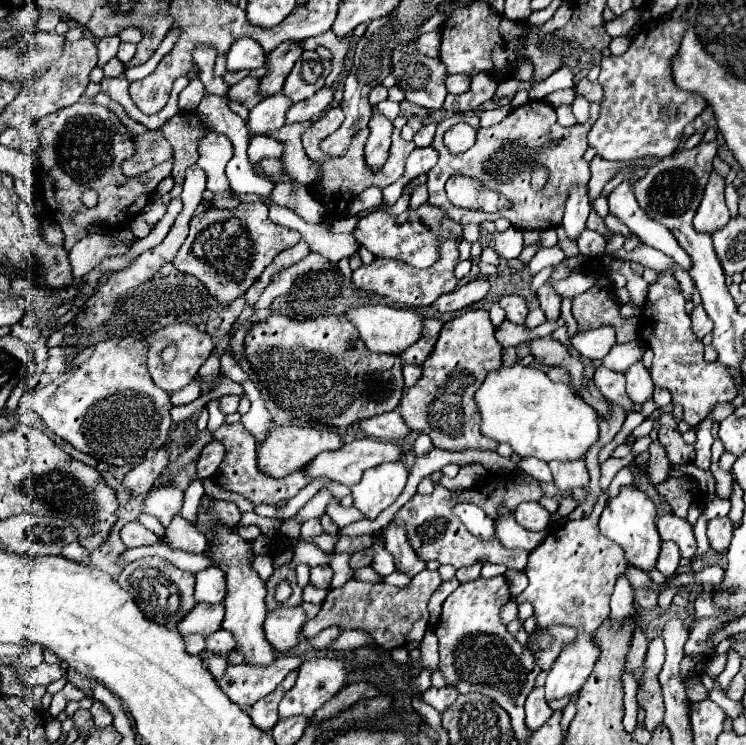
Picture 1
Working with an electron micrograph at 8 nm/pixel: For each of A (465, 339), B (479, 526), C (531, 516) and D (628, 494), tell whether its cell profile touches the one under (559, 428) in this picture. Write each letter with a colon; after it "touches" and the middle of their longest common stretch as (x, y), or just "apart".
A: touches (479, 410)
B: apart
C: apart
D: apart

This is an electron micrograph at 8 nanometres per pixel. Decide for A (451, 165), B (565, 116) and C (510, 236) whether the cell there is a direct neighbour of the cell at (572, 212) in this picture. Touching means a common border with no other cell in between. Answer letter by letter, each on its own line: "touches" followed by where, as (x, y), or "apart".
A: touches (566, 199)
B: apart
C: apart

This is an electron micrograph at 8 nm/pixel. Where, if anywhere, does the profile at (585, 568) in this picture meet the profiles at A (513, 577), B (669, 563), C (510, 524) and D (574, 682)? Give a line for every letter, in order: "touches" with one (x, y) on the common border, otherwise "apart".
A: touches (526, 585)
B: apart
C: touches (540, 543)
D: touches (585, 632)

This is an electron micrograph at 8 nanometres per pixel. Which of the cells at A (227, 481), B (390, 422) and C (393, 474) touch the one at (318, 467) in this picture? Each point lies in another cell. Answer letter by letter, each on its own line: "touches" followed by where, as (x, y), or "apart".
A: touches (307, 475)
B: touches (380, 439)
C: touches (374, 467)

